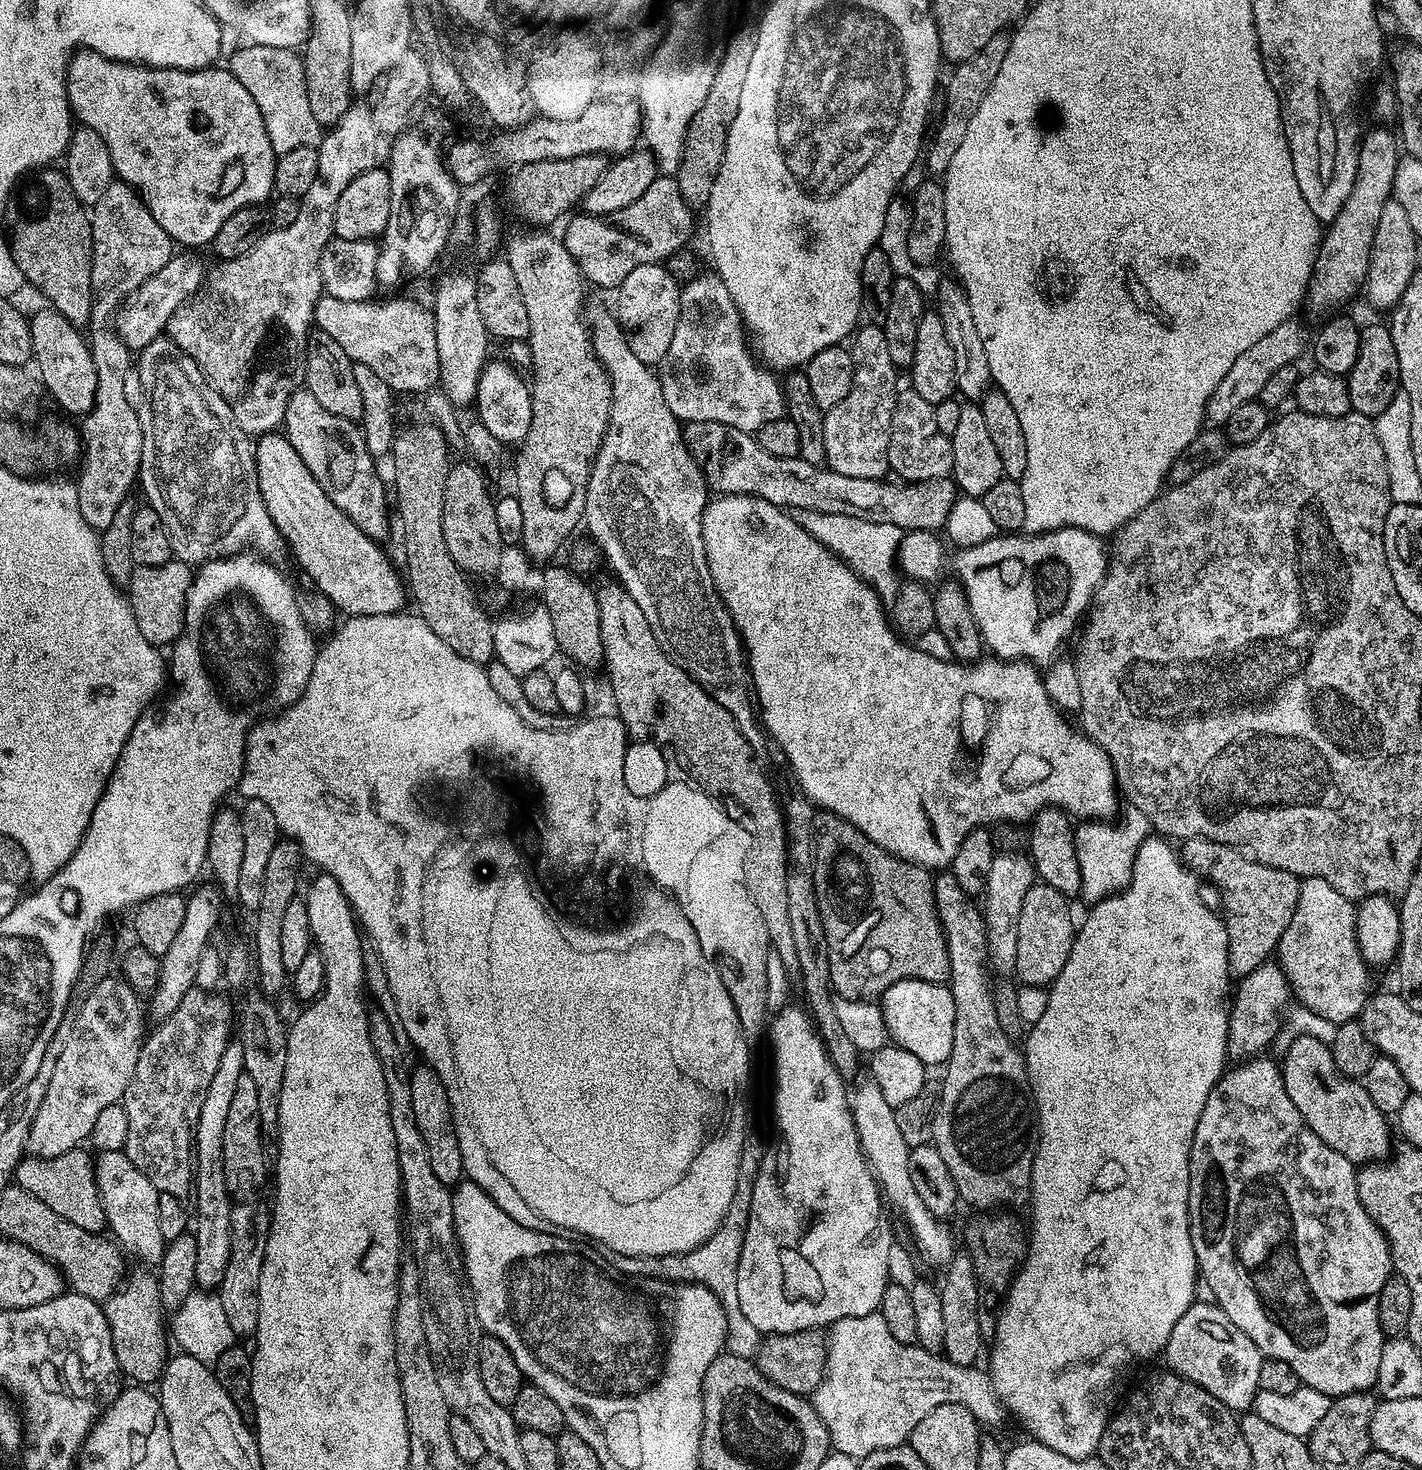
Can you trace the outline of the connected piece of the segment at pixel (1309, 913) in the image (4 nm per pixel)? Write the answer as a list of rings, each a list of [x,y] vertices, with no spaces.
[[[1313,876],[1301,879],[1294,918],[1290,918],[1290,926],[1286,926],[1275,951],[1279,966],[1287,974],[1295,999],[1301,1000],[1299,1003],[1302,1008],[1336,1025],[1344,1024],[1347,1020],[1356,1020],[1370,999],[1370,991],[1368,992],[1370,965],[1364,961],[1360,944],[1356,940],[1356,910],[1357,905],[1342,894],[1338,894],[1338,890],[1330,886],[1330,882]]]

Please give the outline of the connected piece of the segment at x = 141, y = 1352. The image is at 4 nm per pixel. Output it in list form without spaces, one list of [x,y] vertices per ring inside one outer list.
[[[140,1266],[137,1272],[129,1271],[122,1286],[103,1301],[102,1307],[106,1314],[106,1322],[110,1326],[114,1354],[121,1373],[127,1379],[129,1376],[132,1379],[129,1381],[137,1385],[155,1385],[164,1375],[164,1365],[170,1359],[166,1316],[164,1320],[166,1312],[160,1302],[160,1281],[157,1273],[144,1266]]]

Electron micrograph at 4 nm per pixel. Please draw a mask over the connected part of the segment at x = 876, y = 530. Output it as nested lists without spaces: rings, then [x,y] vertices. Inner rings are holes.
[[[789,509],[792,521],[797,522],[807,533],[826,545],[836,556],[839,556],[856,575],[866,578],[874,572],[886,572],[889,564],[895,563],[898,554],[898,530],[893,523],[870,522],[868,519],[858,518],[856,515],[822,514],[821,512]]]

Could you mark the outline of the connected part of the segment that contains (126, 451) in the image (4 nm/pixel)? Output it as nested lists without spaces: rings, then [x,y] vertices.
[[[114,182],[106,194],[90,208],[92,222],[92,318],[90,329],[90,347],[94,358],[96,371],[96,393],[92,402],[92,411],[83,417],[79,425],[78,435],[82,441],[82,459],[79,461],[80,477],[74,480],[78,510],[82,518],[91,528],[103,530],[110,526],[114,513],[124,499],[129,497],[128,491],[135,489],[140,474],[140,451],[142,450],[142,430],[140,429],[140,413],[130,402],[126,402],[126,374],[133,371],[134,352],[129,348],[111,327],[104,328],[104,320],[111,321],[117,315],[118,309],[127,301],[132,293],[137,292],[166,262],[174,255],[174,242],[154,222],[150,210],[142,203],[139,196],[128,184]]]

